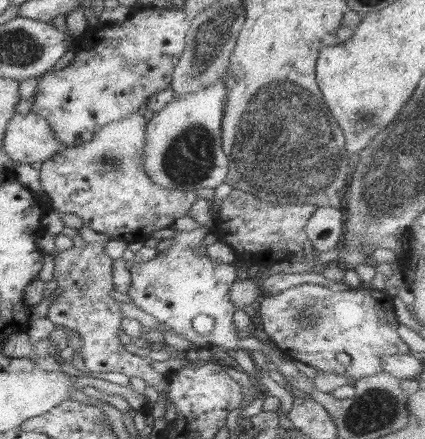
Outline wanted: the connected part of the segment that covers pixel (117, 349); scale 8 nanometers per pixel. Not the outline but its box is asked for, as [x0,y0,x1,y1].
[47,226,168,394]

